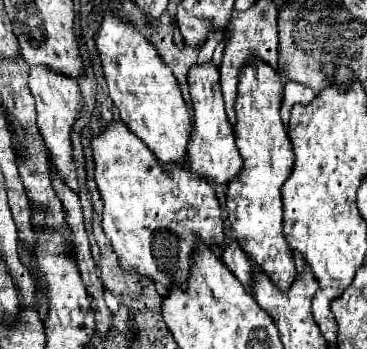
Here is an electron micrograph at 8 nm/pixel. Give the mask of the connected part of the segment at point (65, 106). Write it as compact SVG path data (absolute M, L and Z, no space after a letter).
M34 65L30 67L30 77L28 77L28 85L30 91L36 99L36 111L38 111L38 129L40 135L46 141L46 147L52 155L54 165L58 167L58 173L64 175L66 183L70 183L70 187L74 191L78 191L78 181L76 181L76 167L72 161L72 143L70 143L70 131L72 131L72 123L78 117L80 105L82 105L82 95L78 89L76 79L52 71L48 65Z

